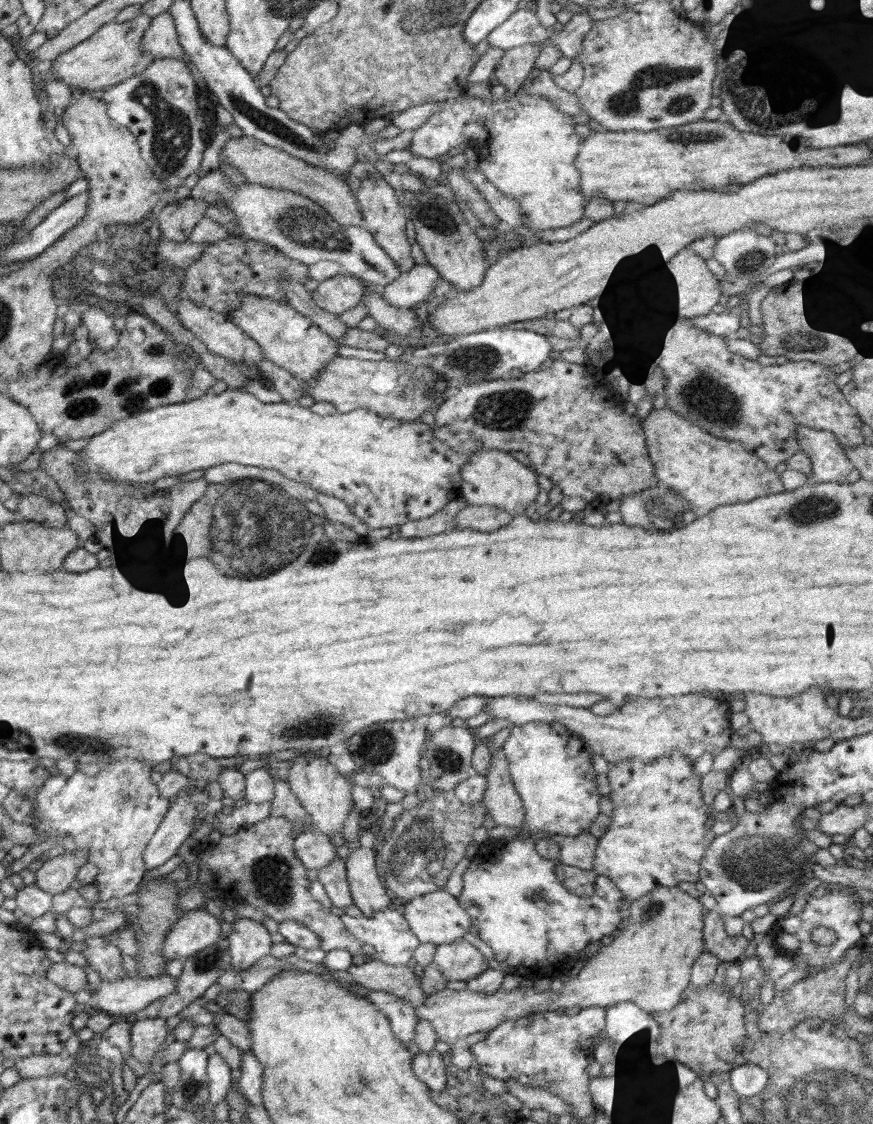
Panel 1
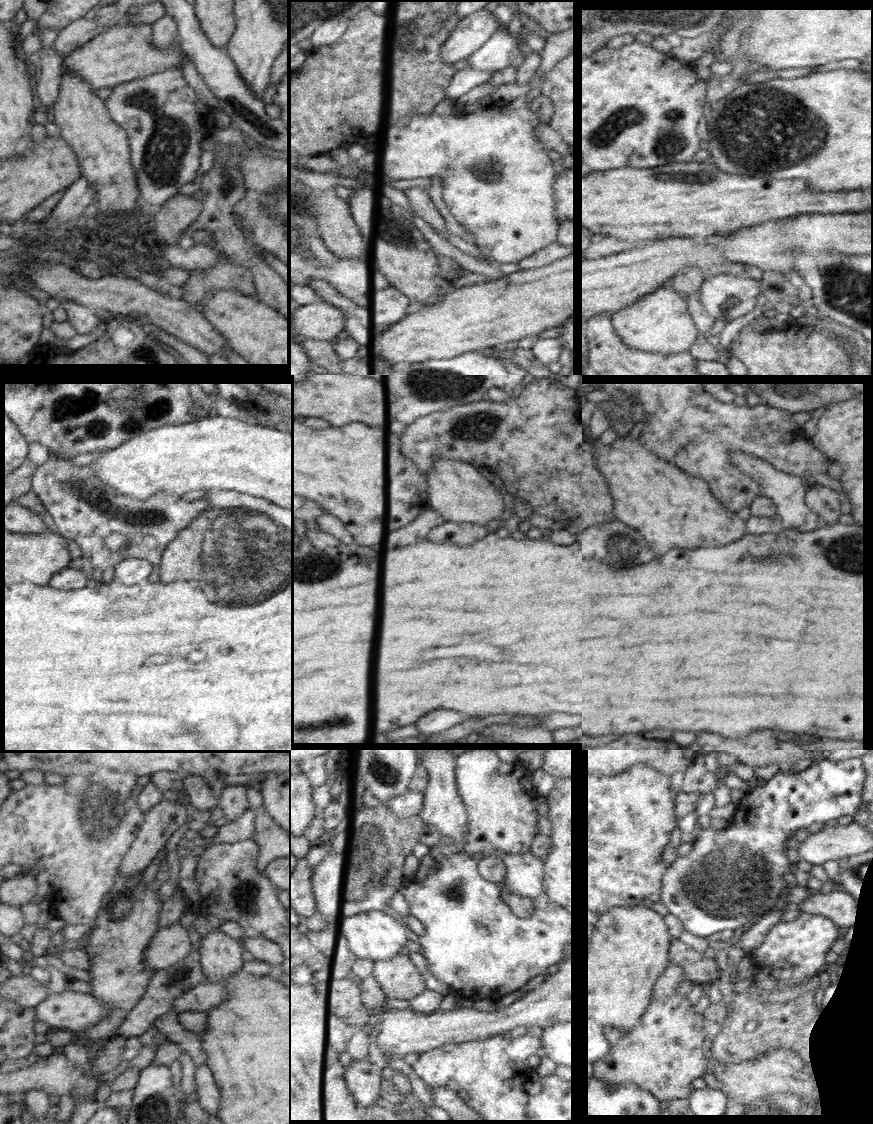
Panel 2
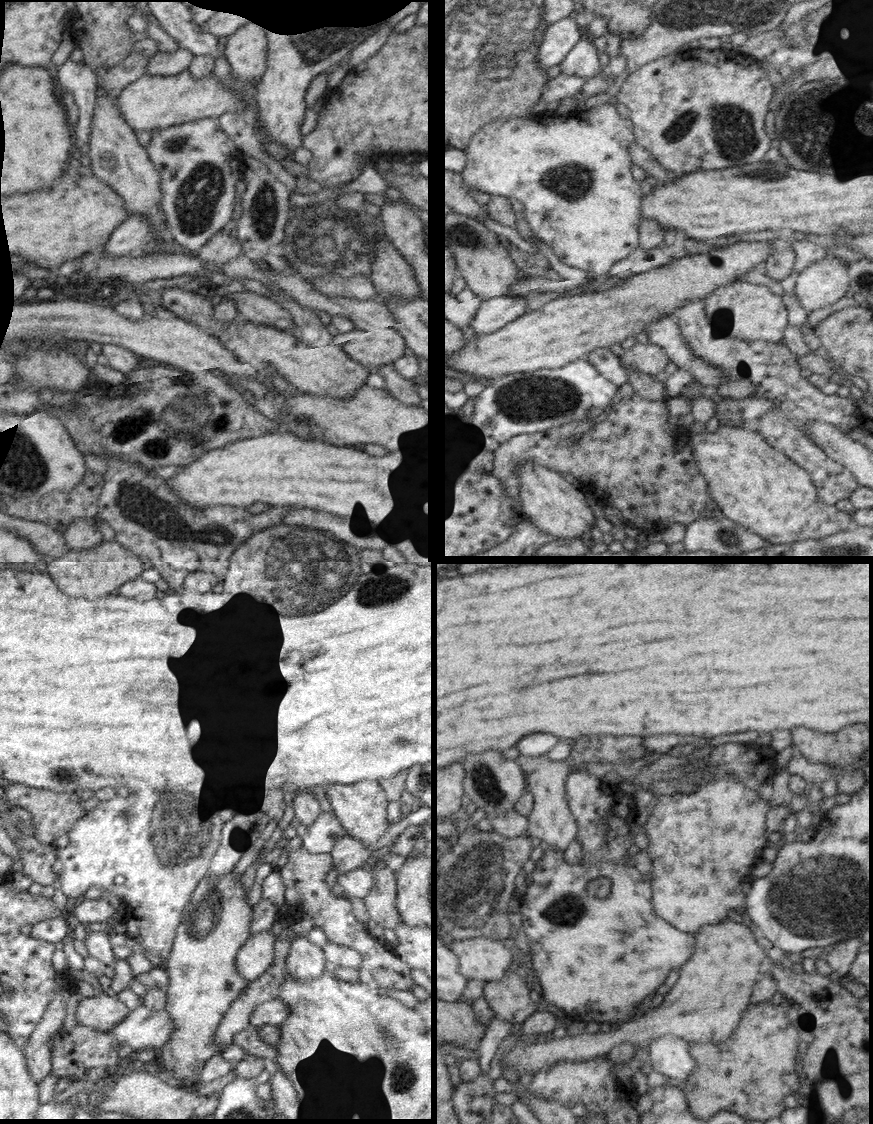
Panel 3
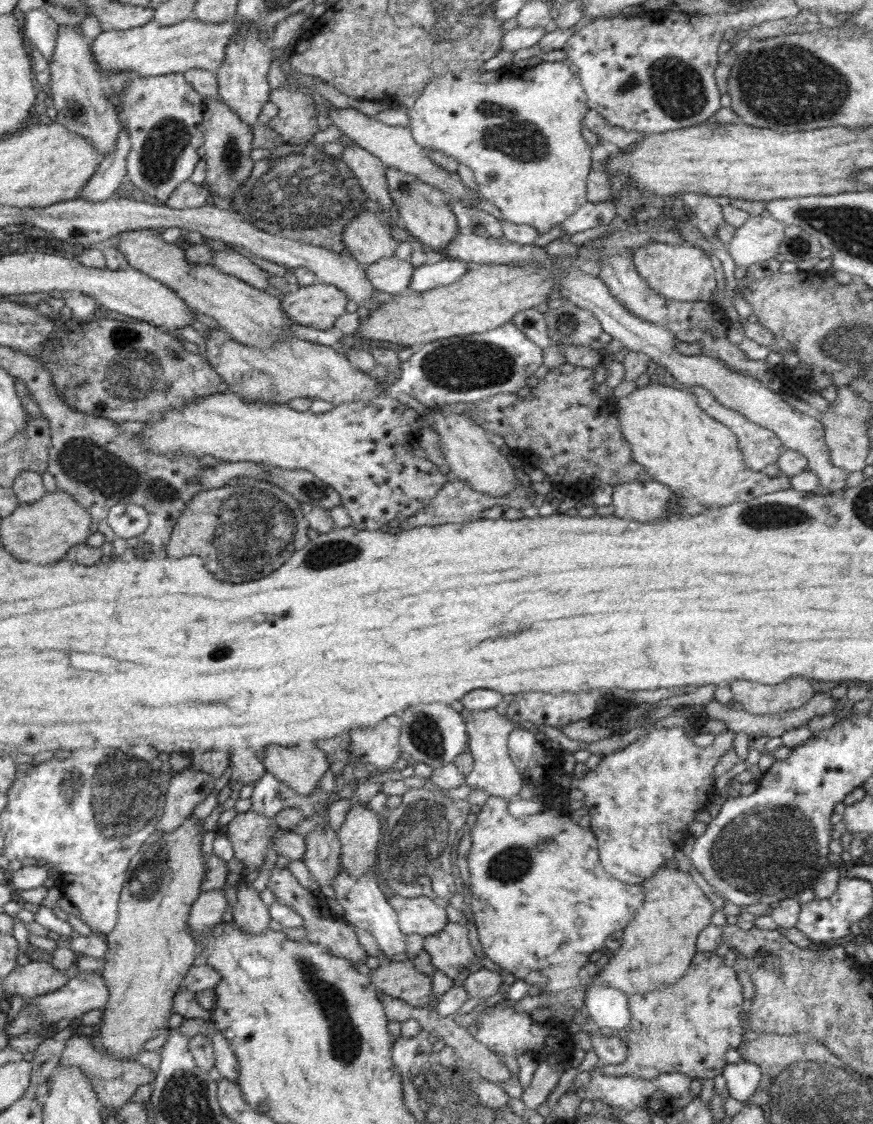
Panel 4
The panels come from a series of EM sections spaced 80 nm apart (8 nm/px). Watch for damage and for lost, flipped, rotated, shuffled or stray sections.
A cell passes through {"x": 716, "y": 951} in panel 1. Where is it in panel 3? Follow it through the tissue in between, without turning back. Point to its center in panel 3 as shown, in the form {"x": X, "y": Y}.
{"x": 846, "y": 1042}

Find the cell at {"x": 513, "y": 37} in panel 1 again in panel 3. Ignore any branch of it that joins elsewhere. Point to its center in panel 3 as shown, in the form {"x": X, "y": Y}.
{"x": 583, "y": 62}

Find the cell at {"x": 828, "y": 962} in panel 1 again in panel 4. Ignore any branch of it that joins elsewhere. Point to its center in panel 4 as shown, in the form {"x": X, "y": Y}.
{"x": 826, "y": 921}

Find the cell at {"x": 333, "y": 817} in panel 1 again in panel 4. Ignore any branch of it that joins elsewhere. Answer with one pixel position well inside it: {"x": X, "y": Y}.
{"x": 300, "y": 767}

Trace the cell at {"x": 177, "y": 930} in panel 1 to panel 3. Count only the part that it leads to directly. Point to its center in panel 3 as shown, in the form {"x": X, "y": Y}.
{"x": 257, "y": 954}

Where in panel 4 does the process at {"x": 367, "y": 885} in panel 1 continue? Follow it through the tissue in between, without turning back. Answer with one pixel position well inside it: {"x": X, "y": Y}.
{"x": 359, "y": 836}

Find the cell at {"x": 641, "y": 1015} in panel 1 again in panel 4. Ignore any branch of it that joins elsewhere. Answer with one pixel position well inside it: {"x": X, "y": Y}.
{"x": 609, "y": 1008}

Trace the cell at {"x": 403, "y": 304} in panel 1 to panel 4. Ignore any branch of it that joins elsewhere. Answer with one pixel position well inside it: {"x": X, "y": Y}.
{"x": 428, "y": 277}

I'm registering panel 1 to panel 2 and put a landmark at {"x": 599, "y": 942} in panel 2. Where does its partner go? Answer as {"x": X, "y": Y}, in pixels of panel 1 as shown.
{"x": 635, "y": 921}

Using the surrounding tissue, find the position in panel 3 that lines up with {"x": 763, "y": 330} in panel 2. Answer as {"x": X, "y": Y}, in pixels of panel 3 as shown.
{"x": 853, "y": 321}

